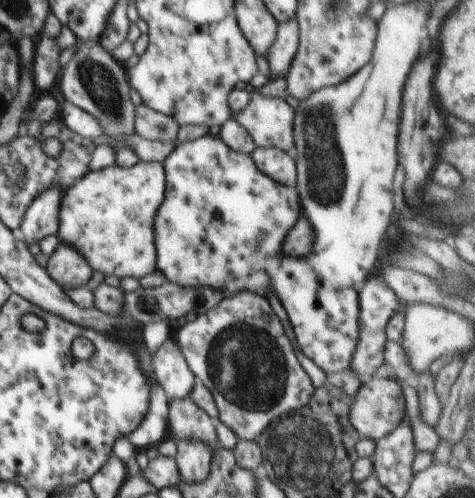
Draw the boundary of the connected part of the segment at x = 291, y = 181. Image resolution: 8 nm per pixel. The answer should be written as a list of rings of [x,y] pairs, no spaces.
[[[255,147],[250,155],[262,174],[282,186],[296,186],[297,170],[293,154],[272,147]]]

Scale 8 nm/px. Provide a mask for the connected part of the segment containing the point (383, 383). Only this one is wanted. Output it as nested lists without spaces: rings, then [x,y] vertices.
[[[372,377],[353,394],[350,422],[362,438],[379,441],[390,434],[406,417],[406,400],[400,381]]]

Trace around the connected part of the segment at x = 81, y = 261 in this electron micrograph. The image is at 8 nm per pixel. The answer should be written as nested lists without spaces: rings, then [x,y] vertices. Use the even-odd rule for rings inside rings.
[[[58,240],[54,254],[49,256],[47,273],[63,289],[75,289],[88,284],[92,269],[88,261],[73,246]]]

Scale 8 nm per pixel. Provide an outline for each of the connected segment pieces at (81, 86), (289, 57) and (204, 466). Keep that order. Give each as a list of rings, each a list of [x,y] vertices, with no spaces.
[[[97,42],[78,44],[72,59],[60,72],[57,85],[66,101],[78,105],[78,108],[86,110],[98,120],[104,134],[110,138],[110,146],[116,150],[118,166],[128,168],[141,161],[132,148],[122,144],[124,136],[135,134],[136,110],[130,99],[131,86],[127,80],[126,68],[109,51]]]
[[[298,21],[279,22],[276,40],[272,43],[266,58],[270,69],[269,78],[273,81],[285,79],[298,48]]]
[[[178,440],[175,461],[184,482],[202,482],[208,476],[213,454],[212,446],[200,440]]]

